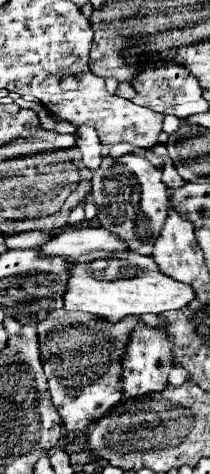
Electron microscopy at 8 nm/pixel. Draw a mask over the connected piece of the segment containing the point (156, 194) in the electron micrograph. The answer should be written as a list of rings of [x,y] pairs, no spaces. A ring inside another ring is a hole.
[[[128,153],[116,161],[104,159],[102,169],[94,173],[92,179],[92,199],[98,207],[98,223],[118,239],[126,241],[130,251],[140,255],[152,255],[154,241],[166,221],[168,189],[160,177],[160,169],[154,169],[144,157]]]

